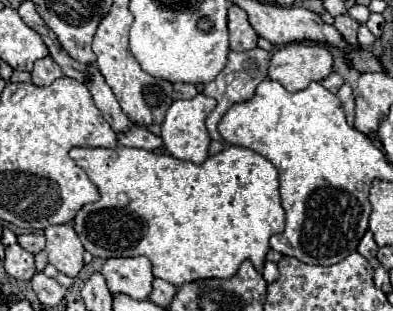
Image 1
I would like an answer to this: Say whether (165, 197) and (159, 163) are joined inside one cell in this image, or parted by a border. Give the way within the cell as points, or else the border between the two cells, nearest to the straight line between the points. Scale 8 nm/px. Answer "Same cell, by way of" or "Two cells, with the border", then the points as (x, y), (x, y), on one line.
Same cell, by way of (176, 197), (161, 174)

